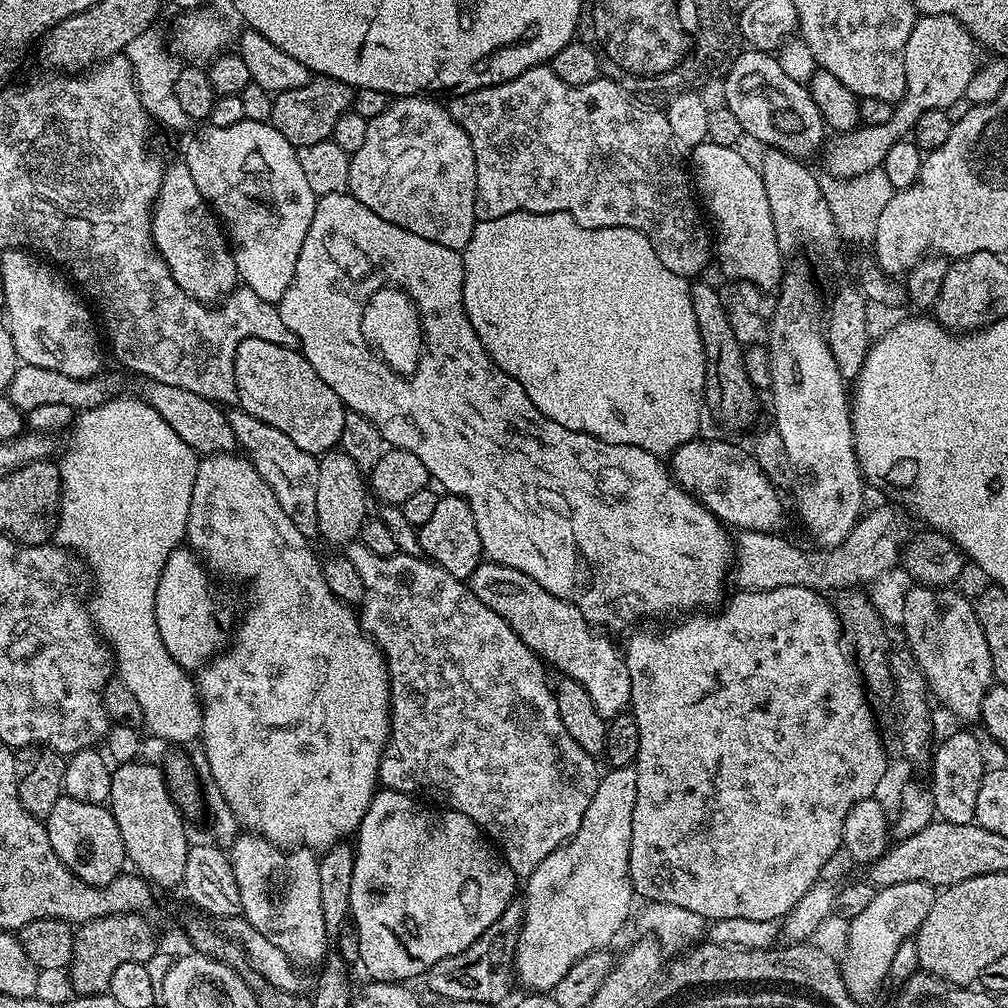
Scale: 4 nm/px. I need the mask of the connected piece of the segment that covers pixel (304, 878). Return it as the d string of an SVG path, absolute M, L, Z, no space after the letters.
M240 834L231 844L230 859L244 919L252 923L254 930L270 938L270 942L274 942L292 964L301 969L323 965L324 957L330 951L330 933L326 930L322 910L317 853L303 846L285 850L277 848L263 836Z

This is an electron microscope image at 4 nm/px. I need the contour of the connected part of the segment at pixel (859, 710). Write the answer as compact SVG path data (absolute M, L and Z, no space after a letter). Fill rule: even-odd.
M778 586L774 590L762 590L761 592L740 590L735 594L737 596L729 595L726 603L719 610L713 611L711 614L685 615L681 619L684 620L681 624L676 624L673 628L666 629L665 632L633 631L631 633L633 636L629 638L628 645L623 645L622 655L630 670L630 694L632 695L630 714L638 722L638 754L634 765L638 774L638 798L634 798L628 877L632 883L633 893L639 899L666 902L670 906L683 906L686 910L694 910L694 914L698 914L705 922L715 922L722 918L754 918L755 920L779 921L787 916L788 911L800 901L802 894L806 894L806 890L813 888L821 879L820 871L831 862L832 855L841 851L842 822L846 820L846 814L850 814L850 806L863 800L871 800L877 795L876 787L883 782L884 775L888 772L888 756L884 753L884 744L880 741L880 732L876 729L876 720L872 717L872 708L868 705L869 693L866 691L860 670L856 667L856 657L846 639L846 633L840 622L840 614L836 611L833 601L827 595L818 593L806 586Z

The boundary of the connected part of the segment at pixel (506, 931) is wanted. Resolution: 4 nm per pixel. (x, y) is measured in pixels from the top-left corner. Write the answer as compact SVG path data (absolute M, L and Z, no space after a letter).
M513 902L487 930L474 941L462 954L454 954L450 958L442 958L426 973L428 988L436 996L441 996L444 1002L486 1002L496 1006L499 1000L508 996L508 987L514 984L514 965L516 962L516 947L518 934L524 921L524 905Z

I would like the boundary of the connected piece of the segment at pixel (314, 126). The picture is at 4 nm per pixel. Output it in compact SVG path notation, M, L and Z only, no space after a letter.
M313 75L306 86L298 86L295 90L277 92L272 98L272 118L270 123L277 128L299 150L306 146L314 146L314 142L322 142L331 137L334 126L338 126L338 118L350 111L354 90L346 82L338 82L338 78Z

